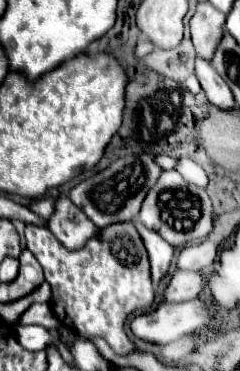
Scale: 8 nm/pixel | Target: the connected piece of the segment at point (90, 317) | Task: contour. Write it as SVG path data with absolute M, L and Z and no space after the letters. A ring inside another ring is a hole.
M133 222L111 224L91 238L81 250L67 250L47 226L25 228L27 248L39 260L45 270L45 280L53 290L51 310L61 320L63 326L77 334L89 334L107 340L107 344L117 354L129 354L135 350L127 334L123 332L125 318L141 308L149 308L155 292L149 276L149 260L141 236L137 234Z

